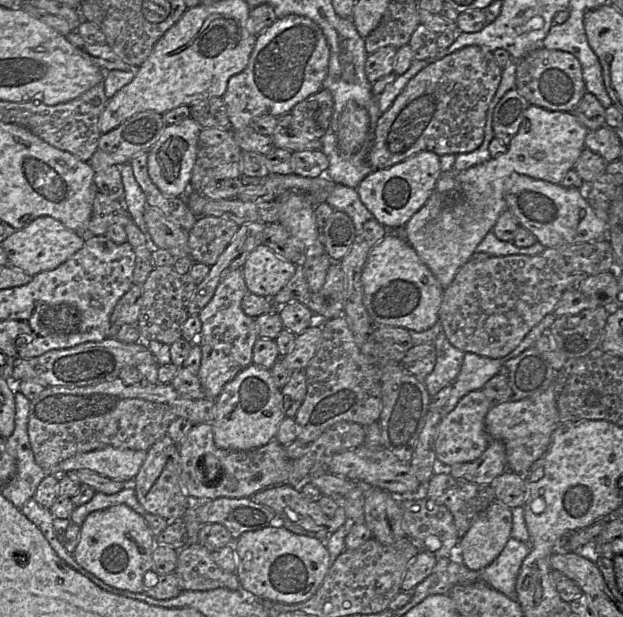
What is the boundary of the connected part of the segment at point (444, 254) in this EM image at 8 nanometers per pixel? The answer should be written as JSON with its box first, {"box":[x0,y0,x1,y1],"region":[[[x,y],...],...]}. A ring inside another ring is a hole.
{"box":[404,104,588,289],"region":[[[529,104],[520,128],[505,153],[457,172],[456,180],[460,188],[458,202],[446,205],[442,196],[433,191],[426,203],[404,225],[404,237],[444,289],[452,283],[458,270],[470,261],[477,246],[493,230],[500,214],[508,209],[504,187],[510,175],[518,173],[560,184],[585,148],[588,131],[571,112],[550,111]]]}

